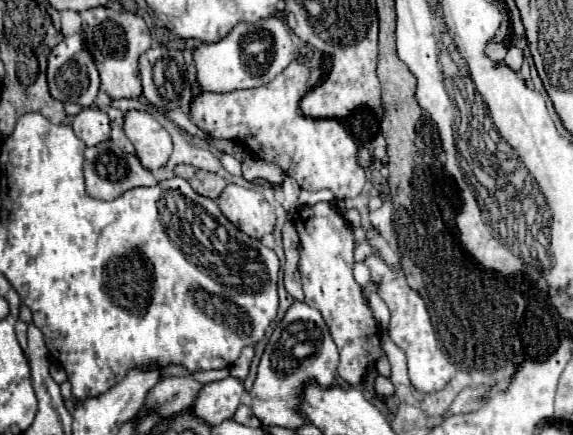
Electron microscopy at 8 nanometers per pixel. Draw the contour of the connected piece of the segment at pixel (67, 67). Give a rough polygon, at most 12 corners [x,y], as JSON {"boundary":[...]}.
{"boundary":[[81,34],[63,38],[47,68],[55,100],[91,106],[95,60]]}

